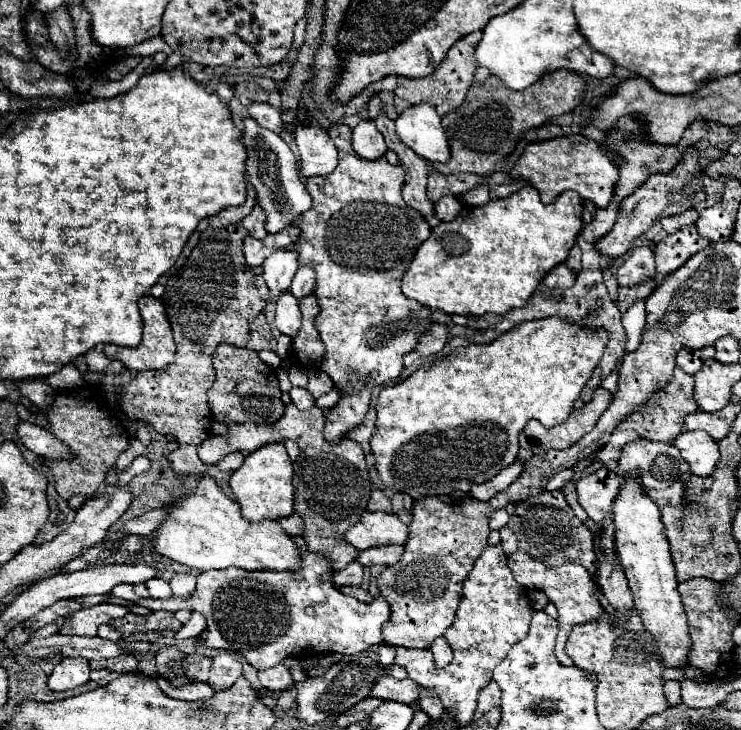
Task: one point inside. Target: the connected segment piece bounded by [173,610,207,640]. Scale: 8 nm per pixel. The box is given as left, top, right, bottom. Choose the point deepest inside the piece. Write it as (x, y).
(196, 623)

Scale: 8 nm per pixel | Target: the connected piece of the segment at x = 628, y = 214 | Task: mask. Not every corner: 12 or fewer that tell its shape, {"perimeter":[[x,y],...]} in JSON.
{"perimeter":[[699,150],[649,176],[595,246],[617,258],[663,216],[705,202]]}

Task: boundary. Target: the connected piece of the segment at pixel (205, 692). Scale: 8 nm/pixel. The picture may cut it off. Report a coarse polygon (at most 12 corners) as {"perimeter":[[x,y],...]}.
{"perimeter":[[157,678],[161,690],[171,698],[205,700],[213,694],[207,682],[183,686]]}

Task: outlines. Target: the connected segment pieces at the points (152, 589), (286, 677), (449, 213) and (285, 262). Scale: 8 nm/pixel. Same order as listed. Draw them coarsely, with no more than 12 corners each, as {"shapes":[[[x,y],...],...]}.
{"shapes":[[[163,578],[147,580],[151,598],[169,598],[171,586]],[[283,662],[259,672],[269,690],[295,688],[291,670]],[[445,196],[435,206],[443,222],[455,220],[461,212],[461,202]],[[295,250],[273,252],[263,278],[277,298],[297,272]]]}

